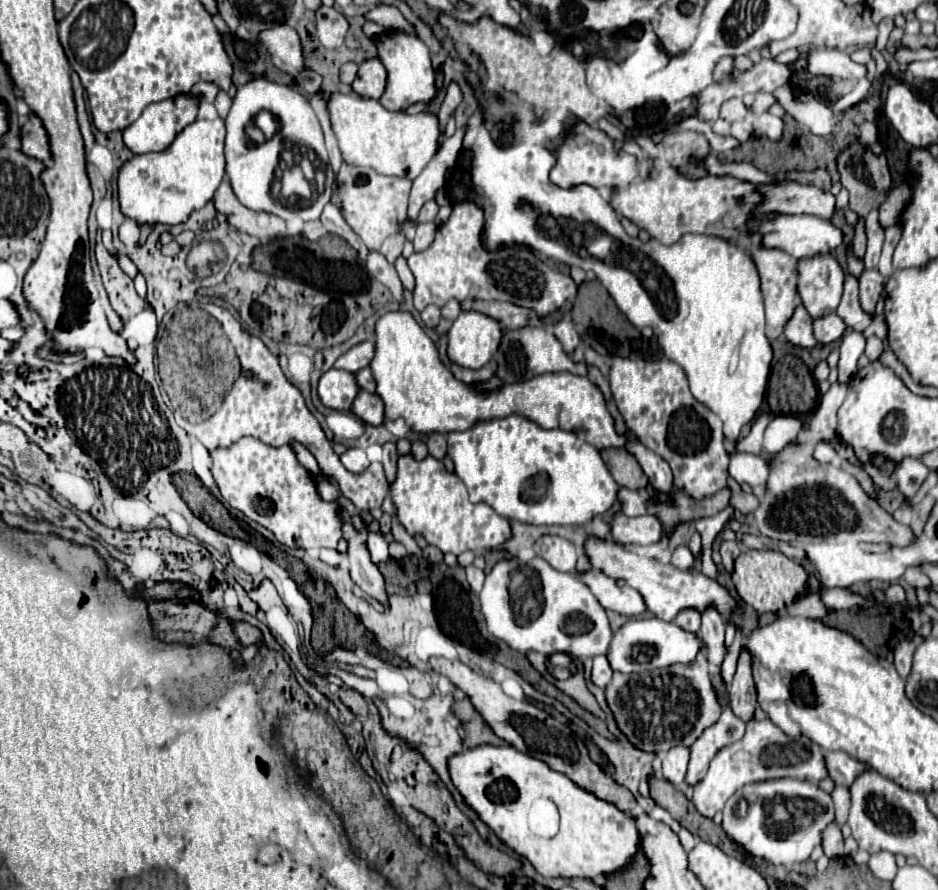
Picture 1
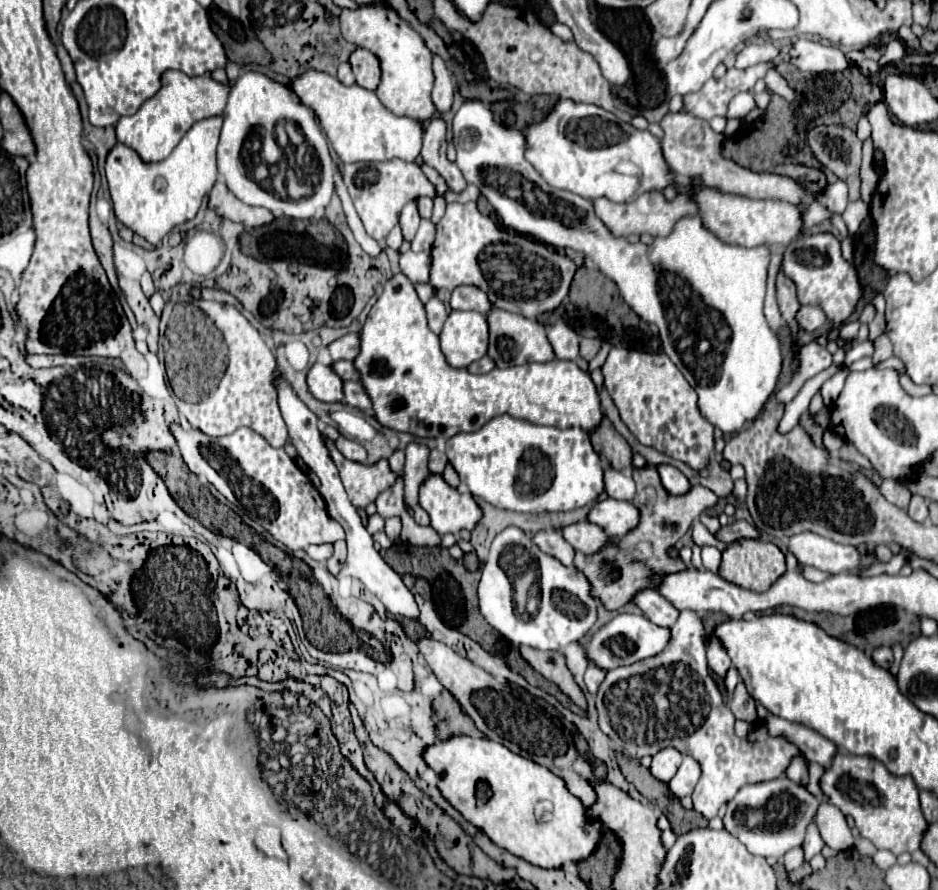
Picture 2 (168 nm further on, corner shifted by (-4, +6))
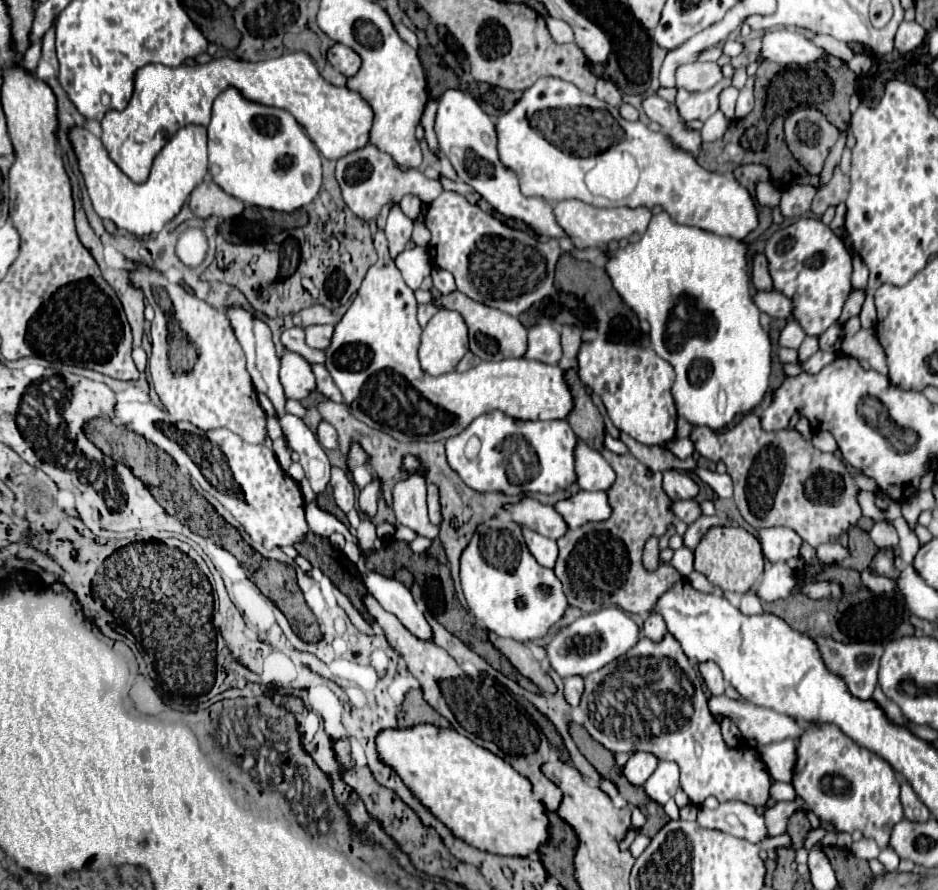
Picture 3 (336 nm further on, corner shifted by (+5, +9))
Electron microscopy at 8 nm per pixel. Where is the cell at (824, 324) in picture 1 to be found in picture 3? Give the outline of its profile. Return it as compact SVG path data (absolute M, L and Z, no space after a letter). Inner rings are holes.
M757 290L753 294L753 302L755 302L755 306L761 312L769 314L771 318L793 318L791 316L791 302L789 302L789 298L785 298L777 290L769 290L769 292Z

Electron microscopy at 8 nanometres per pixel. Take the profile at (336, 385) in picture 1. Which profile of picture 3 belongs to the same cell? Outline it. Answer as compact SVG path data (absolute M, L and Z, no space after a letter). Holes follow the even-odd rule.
M285 350L281 354L281 368L279 368L281 386L285 390L285 398L303 400L315 390L315 376L311 372L309 362L299 354Z

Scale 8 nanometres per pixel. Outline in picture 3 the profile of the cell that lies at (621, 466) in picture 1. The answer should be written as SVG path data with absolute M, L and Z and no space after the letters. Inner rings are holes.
M573 368L565 370L565 382L569 382L569 390L573 394L573 410L569 412L569 418L567 418L569 426L573 428L577 438L587 442L595 450L601 450L605 426L603 426L603 418L597 406L591 402L585 386L581 384Z

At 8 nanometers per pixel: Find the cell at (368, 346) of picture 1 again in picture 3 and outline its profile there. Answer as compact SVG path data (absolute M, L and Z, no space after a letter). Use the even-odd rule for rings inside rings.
M325 324L325 326L307 326L305 328L305 342L311 348L317 350L325 350L329 346L329 340L333 336L333 326Z

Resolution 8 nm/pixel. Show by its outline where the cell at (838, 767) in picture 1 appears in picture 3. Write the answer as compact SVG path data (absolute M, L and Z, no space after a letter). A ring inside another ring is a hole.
M711 696L707 704L713 716L729 718L733 724L737 724L745 738L755 738L759 746L781 742L785 738L795 740L803 734L803 728L791 716L753 706L751 702L731 700L727 696Z

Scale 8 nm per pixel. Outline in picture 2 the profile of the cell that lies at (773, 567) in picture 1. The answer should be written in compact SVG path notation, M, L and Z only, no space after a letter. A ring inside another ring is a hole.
M740 539L734 541L724 553L722 553L722 565L720 565L720 575L744 589L750 591L766 591L770 589L770 585L774 585L774 581L778 581L778 577L782 577L782 573L786 573L786 559L784 553L774 545L774 543L766 543L766 541L758 541L758 539Z

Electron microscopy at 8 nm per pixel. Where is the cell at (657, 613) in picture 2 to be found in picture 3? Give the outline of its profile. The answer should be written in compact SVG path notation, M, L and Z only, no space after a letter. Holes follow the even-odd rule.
M649 614L647 616L645 626L643 626L643 634L653 642L661 642L661 638L667 634L665 620L661 618L661 614Z

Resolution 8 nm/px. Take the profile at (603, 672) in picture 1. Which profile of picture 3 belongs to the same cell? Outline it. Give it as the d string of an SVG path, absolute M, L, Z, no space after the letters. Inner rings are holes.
M579 676L565 678L565 690L563 690L563 694L565 694L565 700L567 700L567 704L571 708L579 706L579 698L583 694L583 678L579 678Z

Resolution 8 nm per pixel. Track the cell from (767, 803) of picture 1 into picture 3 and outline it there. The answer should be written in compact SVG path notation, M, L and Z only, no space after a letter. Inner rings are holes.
M725 802L719 804L719 808L715 810L699 806L697 822L703 828L715 828L737 838L745 838L753 844L763 842L767 834L763 816L757 816L755 808L745 802Z

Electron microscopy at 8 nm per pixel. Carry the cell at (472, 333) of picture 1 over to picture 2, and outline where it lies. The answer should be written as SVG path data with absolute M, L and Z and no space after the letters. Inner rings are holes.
M452 311L440 333L440 347L452 367L468 367L488 353L486 315Z

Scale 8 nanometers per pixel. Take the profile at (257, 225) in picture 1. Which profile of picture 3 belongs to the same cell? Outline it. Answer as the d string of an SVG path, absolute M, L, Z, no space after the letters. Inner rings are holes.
M211 178L203 180L189 196L189 208L197 218L233 218L243 212L243 204L225 194Z

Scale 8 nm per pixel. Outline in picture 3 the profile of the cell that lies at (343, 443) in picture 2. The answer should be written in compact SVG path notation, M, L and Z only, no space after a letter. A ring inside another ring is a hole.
M321 420L319 426L317 426L317 440L319 440L319 444L323 448L337 448L337 432L335 432L335 428L329 422Z

